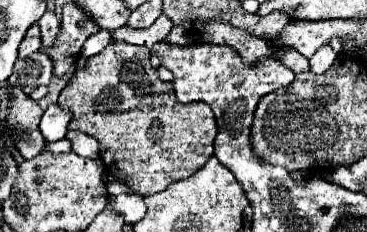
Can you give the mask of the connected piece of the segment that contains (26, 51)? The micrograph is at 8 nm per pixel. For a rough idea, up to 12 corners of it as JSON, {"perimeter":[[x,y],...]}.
{"perimeter":[[39,26],[27,30],[19,46],[19,58],[29,58],[41,48]]}

